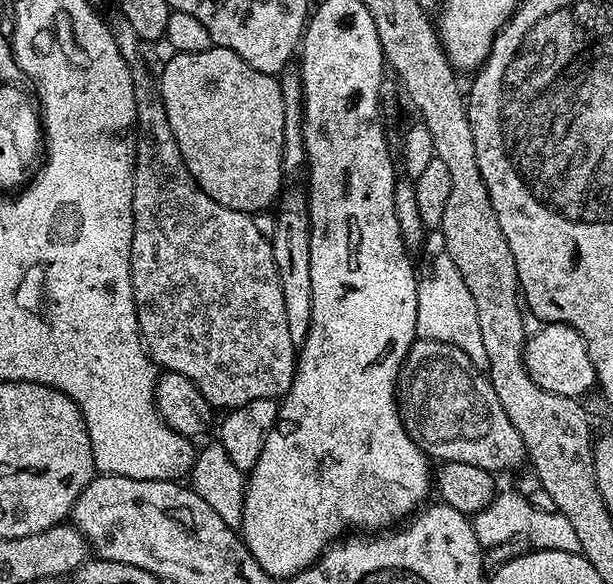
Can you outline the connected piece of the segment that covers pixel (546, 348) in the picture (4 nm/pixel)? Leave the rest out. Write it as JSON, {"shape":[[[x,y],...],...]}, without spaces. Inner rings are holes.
{"shape":[[[549,322],[539,327],[536,335],[529,337],[524,343],[524,363],[526,372],[530,372],[530,380],[538,384],[538,388],[546,388],[546,392],[554,392],[558,396],[583,399],[588,389],[597,385],[594,364],[590,360],[590,352],[584,343],[584,337],[575,328],[561,322]]]}

